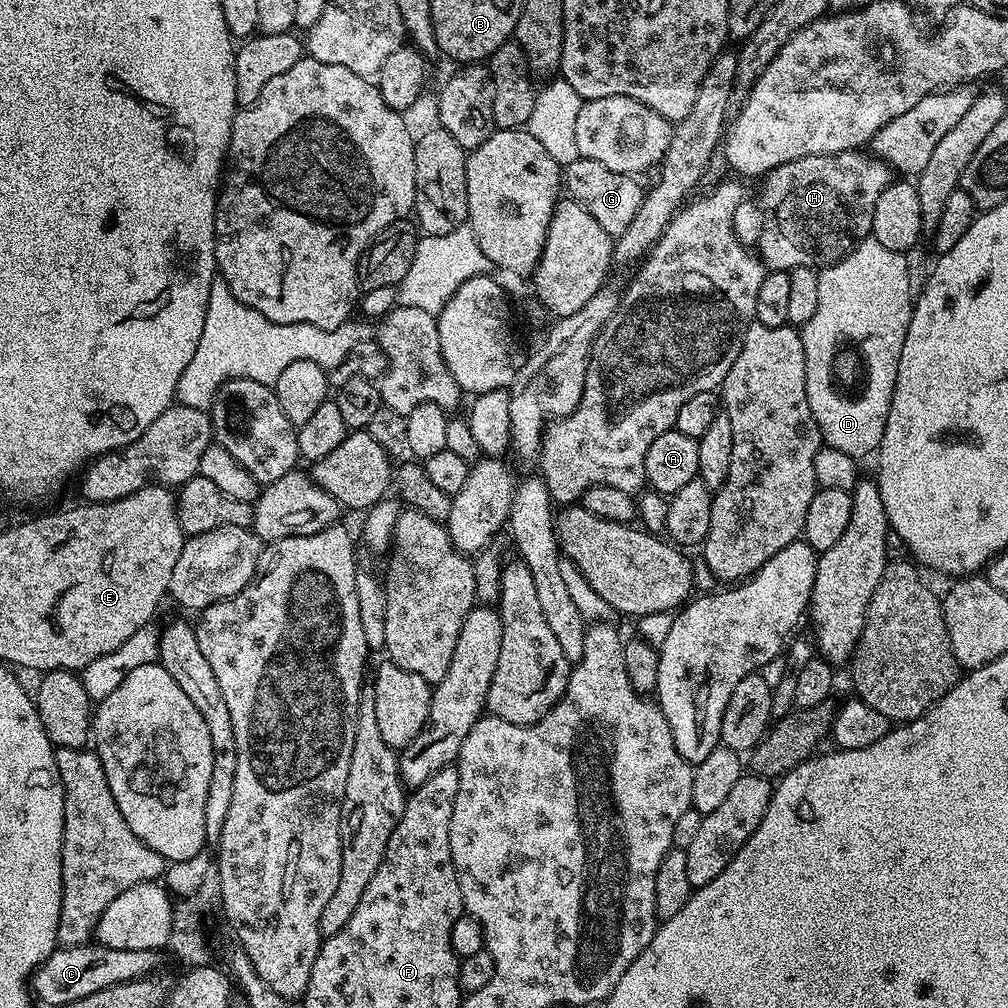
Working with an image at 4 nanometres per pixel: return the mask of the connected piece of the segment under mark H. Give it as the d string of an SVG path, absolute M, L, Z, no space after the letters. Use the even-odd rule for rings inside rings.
M864 150L810 154L806 158L786 162L764 175L759 181L760 189L753 196L752 193L745 195L734 210L732 230L740 243L749 250L755 250L761 261L772 270L837 264L861 240L869 239L874 222L874 202L878 202L878 194L882 194L893 180L892 169ZM780 236L788 248L780 248Z

